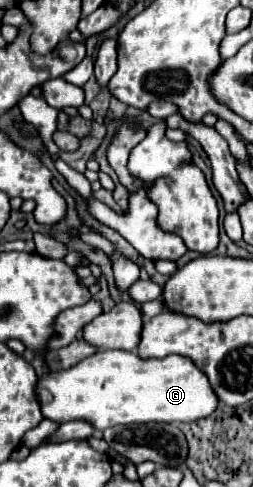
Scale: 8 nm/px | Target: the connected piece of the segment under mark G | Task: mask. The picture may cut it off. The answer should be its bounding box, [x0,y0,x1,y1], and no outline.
[37,351,219,431]

